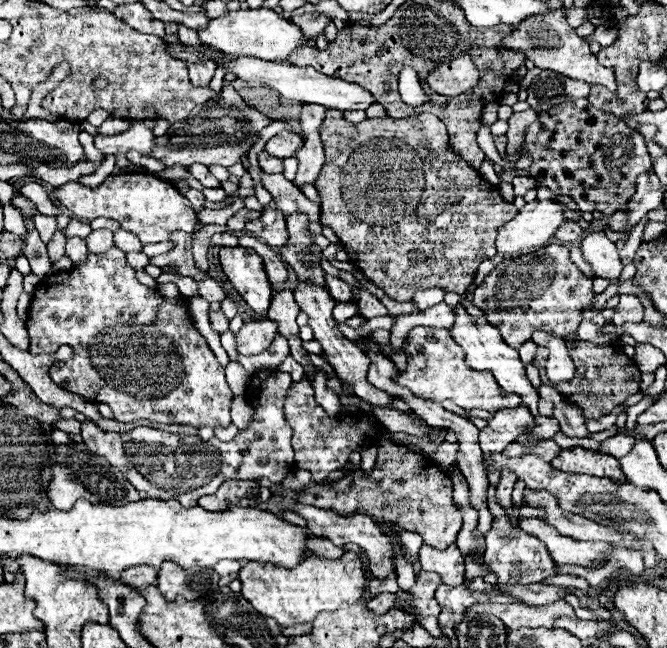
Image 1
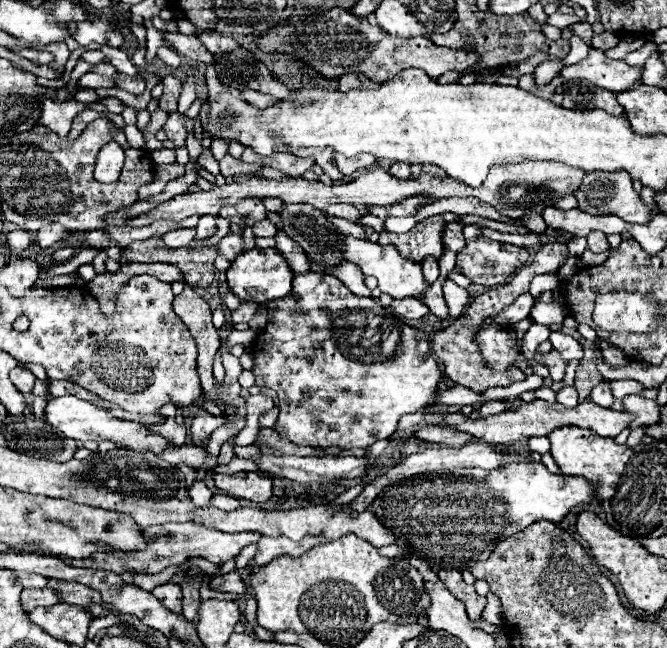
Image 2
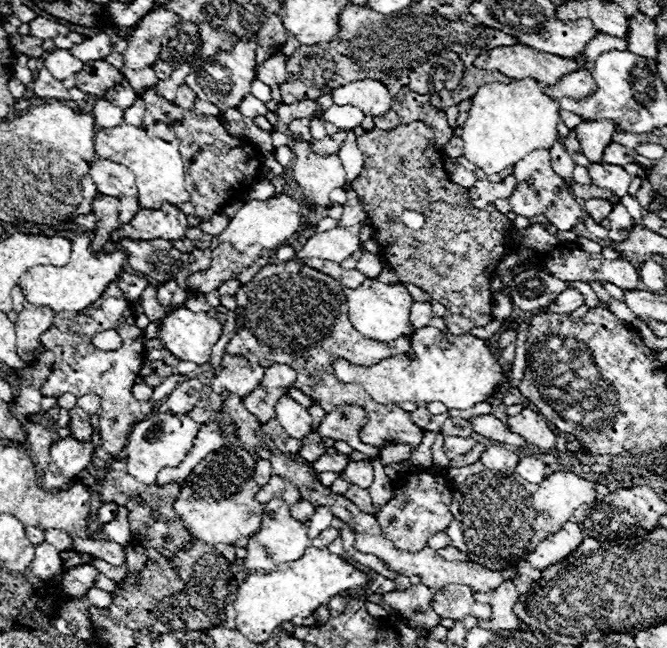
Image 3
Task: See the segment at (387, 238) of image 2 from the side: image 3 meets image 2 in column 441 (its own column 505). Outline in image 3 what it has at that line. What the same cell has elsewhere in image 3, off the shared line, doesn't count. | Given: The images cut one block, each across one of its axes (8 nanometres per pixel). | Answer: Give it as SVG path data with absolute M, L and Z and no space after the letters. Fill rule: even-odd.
M416 120L412 124L396 126L394 130L374 128L358 136L358 148L364 154L364 168L352 188L364 206L366 216L374 228L374 240L378 242L380 256L384 256L388 268L404 284L414 284L428 292L432 300L444 304L444 322L452 334L466 334L474 326L486 326L492 320L492 292L490 280L496 272L498 262L514 252L518 246L512 242L510 232L516 230L514 222L508 220L494 206L486 210L476 210L468 198L468 190L454 184L444 168L444 154L436 150L432 126ZM412 210L424 216L424 228L410 230L402 222L402 212Z

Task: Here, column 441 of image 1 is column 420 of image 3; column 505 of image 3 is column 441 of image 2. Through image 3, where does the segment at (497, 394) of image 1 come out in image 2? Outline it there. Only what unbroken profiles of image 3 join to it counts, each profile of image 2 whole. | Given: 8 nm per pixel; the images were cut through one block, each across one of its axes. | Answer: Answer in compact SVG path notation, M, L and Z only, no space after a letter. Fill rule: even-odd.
M322 272L296 274L288 298L268 302L268 324L250 346L250 352L254 354L252 372L256 374L256 386L278 392L280 416L274 430L298 446L338 446L344 450L368 448L378 440L390 438L404 414L434 404L436 388L442 382L442 370L434 360L428 336L422 330L406 326L374 298L356 296L338 278ZM358 310L364 310L366 316L346 316L346 330L332 328L334 320L340 316L324 316Z

